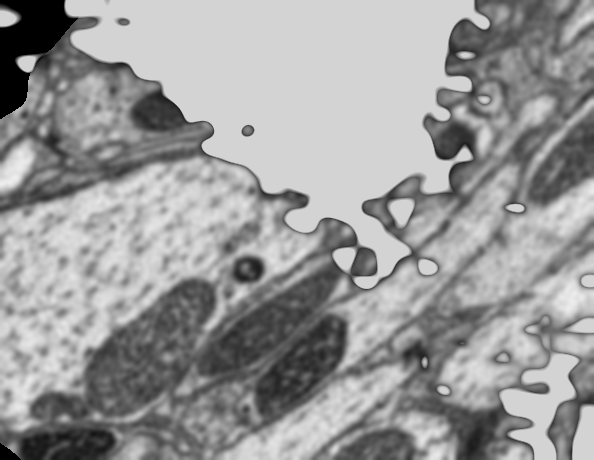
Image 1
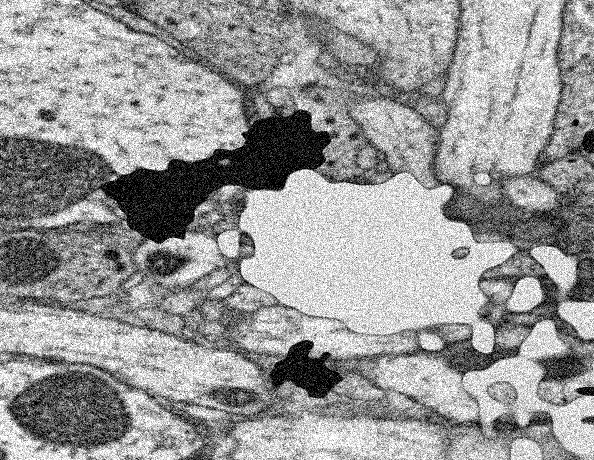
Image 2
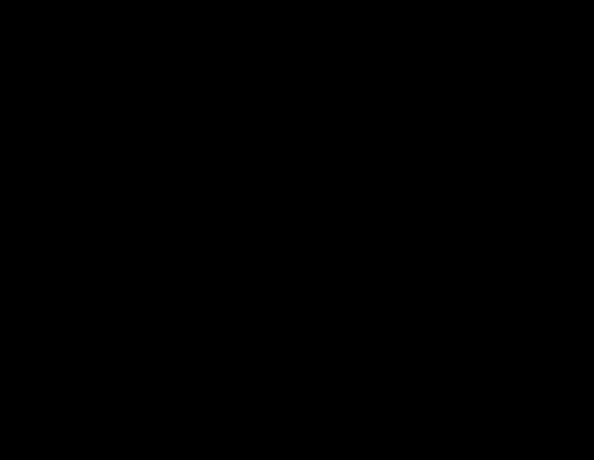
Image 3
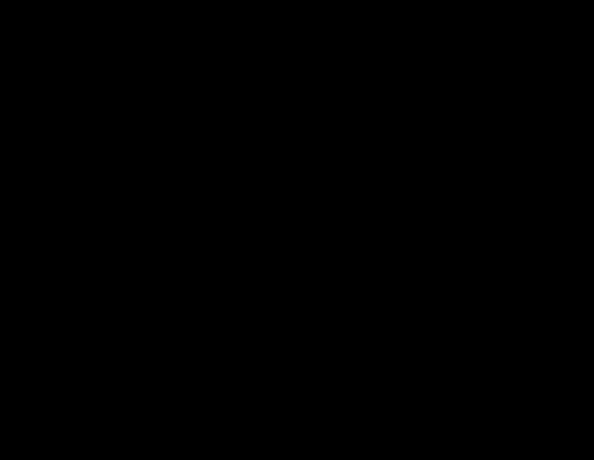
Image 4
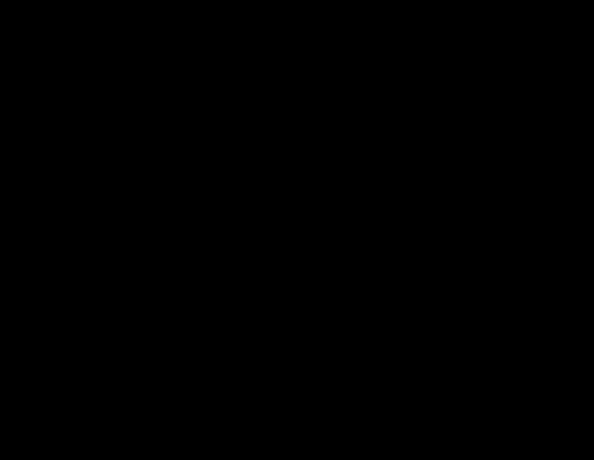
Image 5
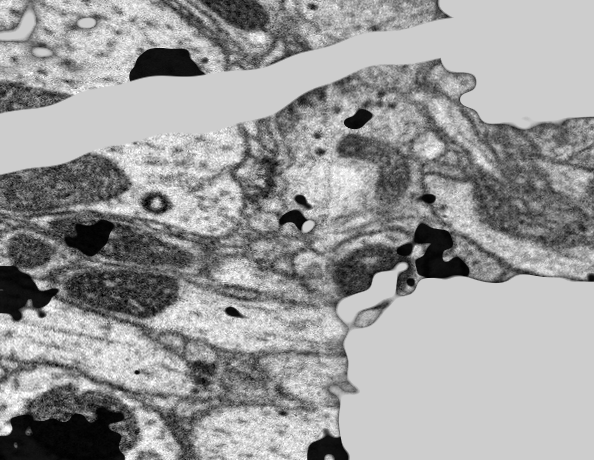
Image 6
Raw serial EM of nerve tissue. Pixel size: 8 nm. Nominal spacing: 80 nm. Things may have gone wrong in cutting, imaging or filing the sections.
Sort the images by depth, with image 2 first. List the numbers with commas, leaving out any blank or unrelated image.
2, 6, 1

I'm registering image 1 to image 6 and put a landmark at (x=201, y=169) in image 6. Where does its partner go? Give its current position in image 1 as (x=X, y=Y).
(x=247, y=213)

